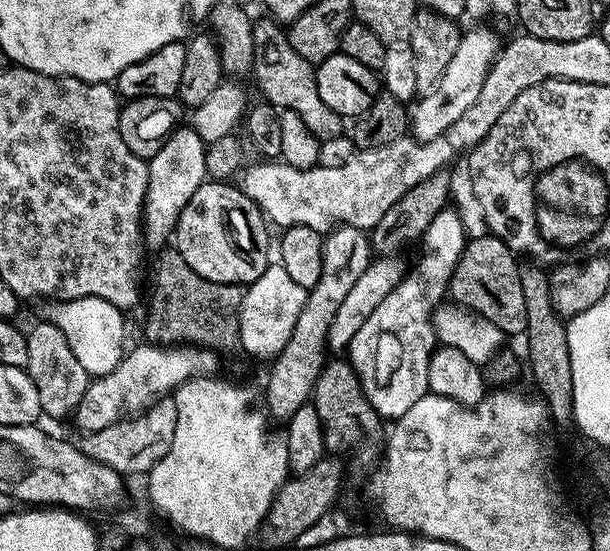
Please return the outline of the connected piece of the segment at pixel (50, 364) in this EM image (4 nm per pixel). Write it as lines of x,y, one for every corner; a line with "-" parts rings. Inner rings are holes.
45,320
39,322
39,326
32,327
26,334
28,364
24,369
36,384
36,396
40,396
40,408
43,415
47,419
49,417
68,417
69,419
75,413
92,378
86,374
83,365
76,360
75,353
68,346
60,328

